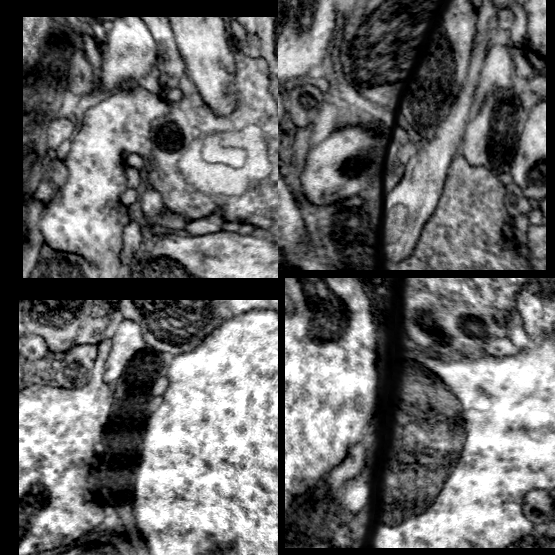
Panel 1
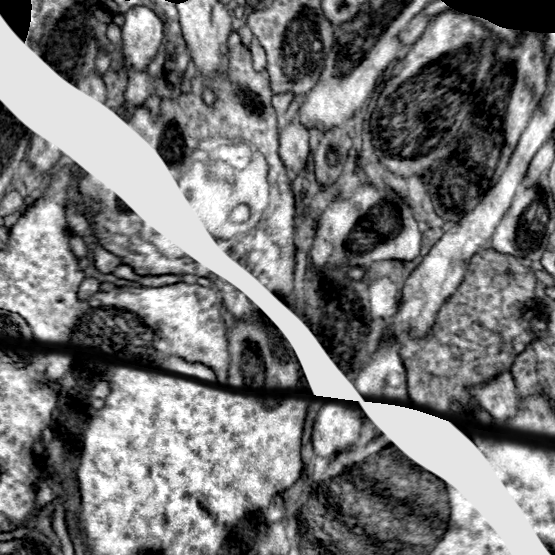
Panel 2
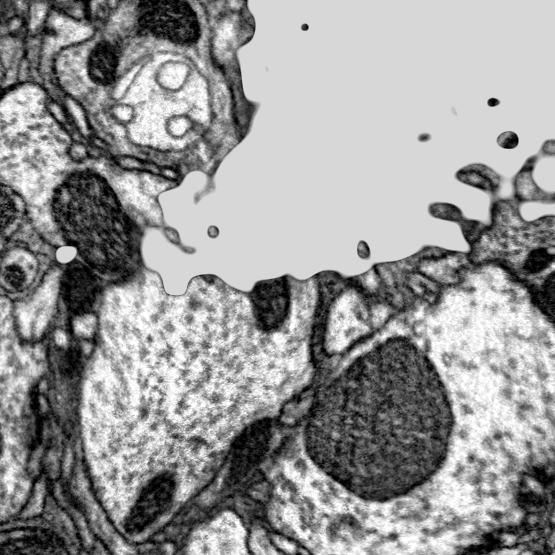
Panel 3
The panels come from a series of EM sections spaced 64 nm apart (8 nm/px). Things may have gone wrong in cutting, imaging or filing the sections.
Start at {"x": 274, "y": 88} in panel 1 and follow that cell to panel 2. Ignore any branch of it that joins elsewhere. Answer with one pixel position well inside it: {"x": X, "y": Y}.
{"x": 280, "y": 103}

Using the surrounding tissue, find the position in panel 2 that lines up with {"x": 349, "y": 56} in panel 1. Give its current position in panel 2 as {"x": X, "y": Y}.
{"x": 379, "y": 123}

